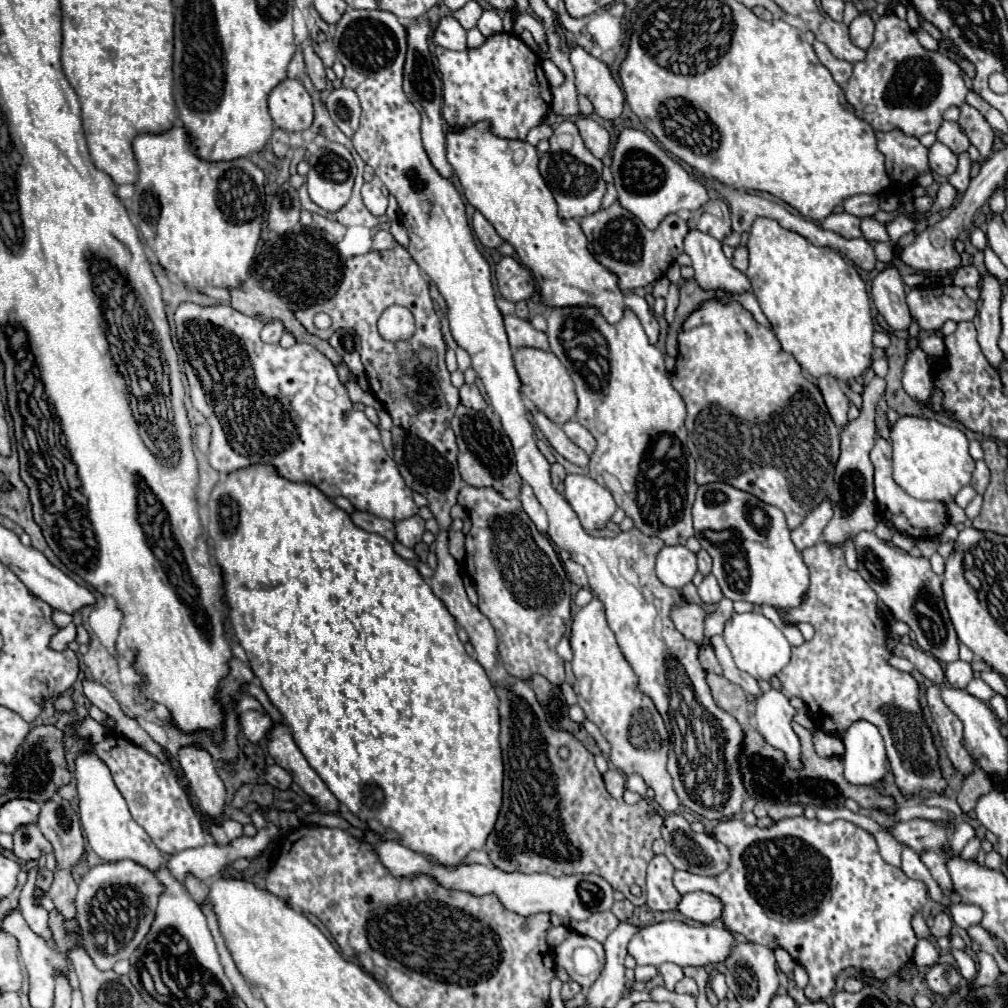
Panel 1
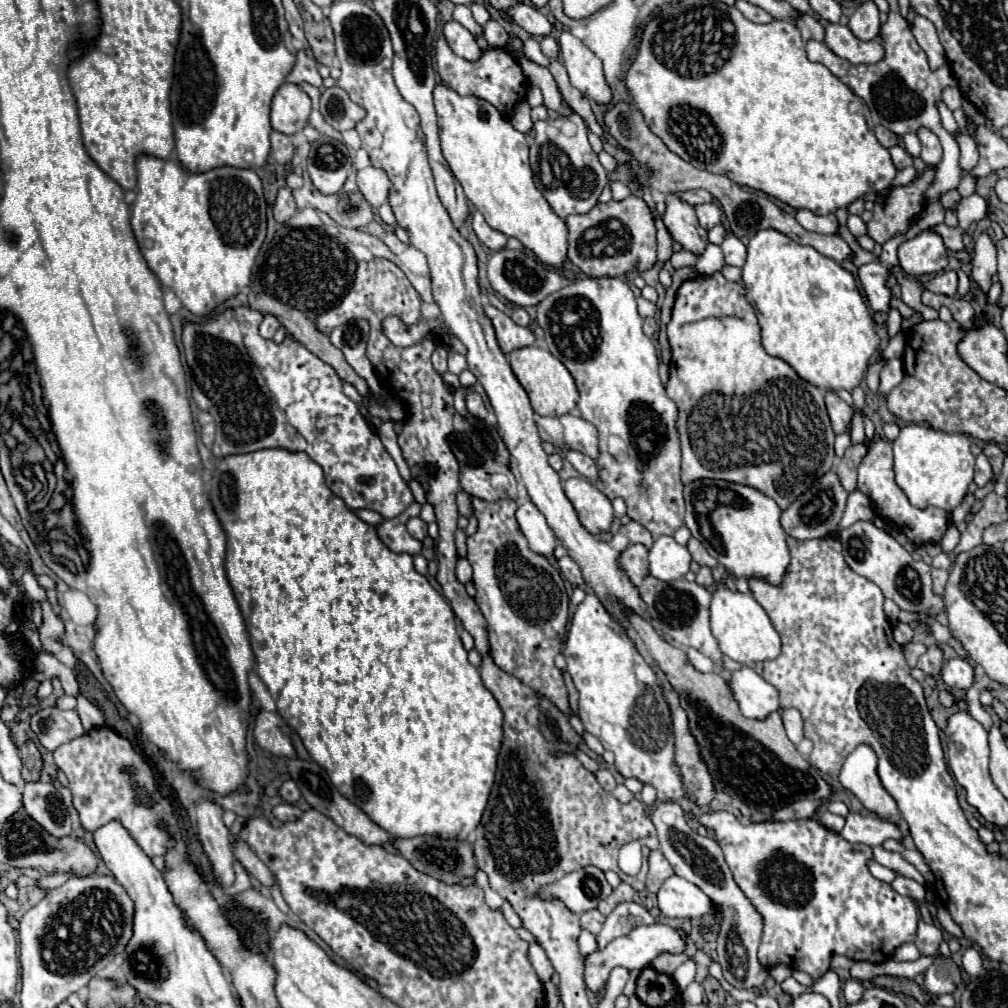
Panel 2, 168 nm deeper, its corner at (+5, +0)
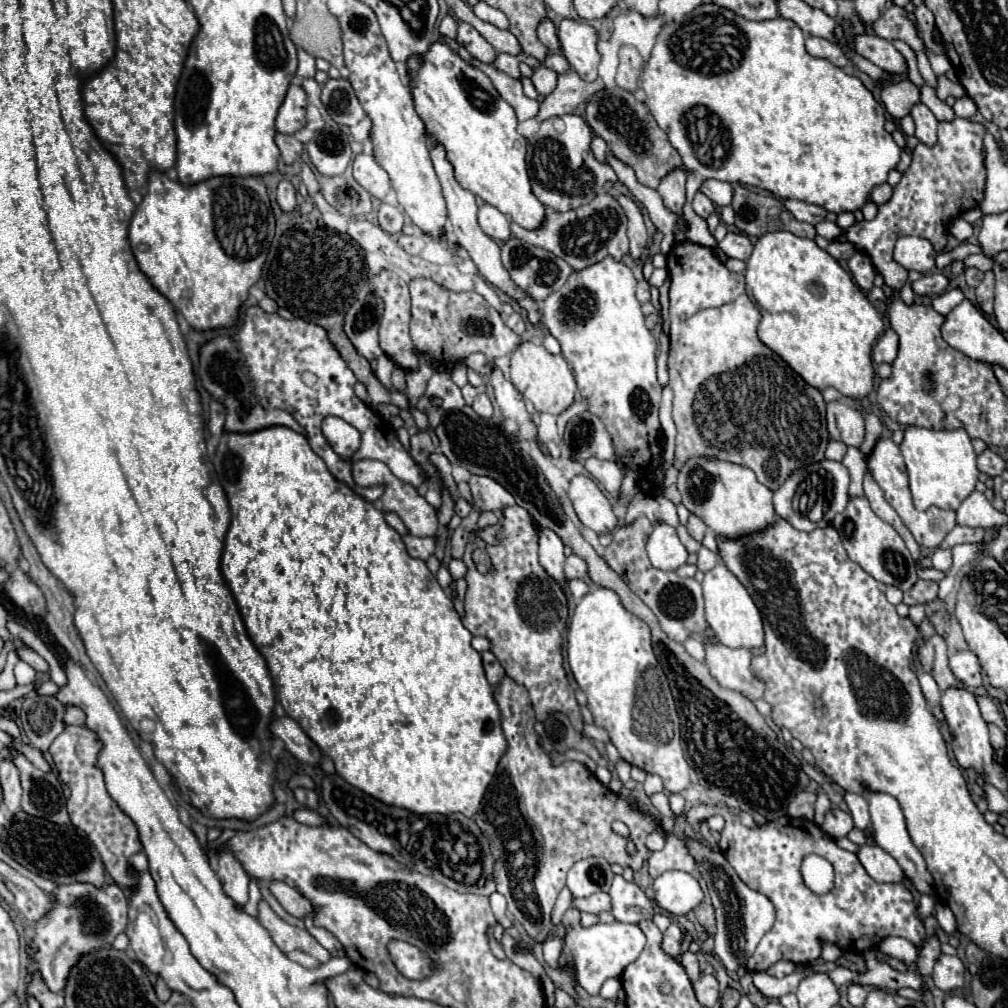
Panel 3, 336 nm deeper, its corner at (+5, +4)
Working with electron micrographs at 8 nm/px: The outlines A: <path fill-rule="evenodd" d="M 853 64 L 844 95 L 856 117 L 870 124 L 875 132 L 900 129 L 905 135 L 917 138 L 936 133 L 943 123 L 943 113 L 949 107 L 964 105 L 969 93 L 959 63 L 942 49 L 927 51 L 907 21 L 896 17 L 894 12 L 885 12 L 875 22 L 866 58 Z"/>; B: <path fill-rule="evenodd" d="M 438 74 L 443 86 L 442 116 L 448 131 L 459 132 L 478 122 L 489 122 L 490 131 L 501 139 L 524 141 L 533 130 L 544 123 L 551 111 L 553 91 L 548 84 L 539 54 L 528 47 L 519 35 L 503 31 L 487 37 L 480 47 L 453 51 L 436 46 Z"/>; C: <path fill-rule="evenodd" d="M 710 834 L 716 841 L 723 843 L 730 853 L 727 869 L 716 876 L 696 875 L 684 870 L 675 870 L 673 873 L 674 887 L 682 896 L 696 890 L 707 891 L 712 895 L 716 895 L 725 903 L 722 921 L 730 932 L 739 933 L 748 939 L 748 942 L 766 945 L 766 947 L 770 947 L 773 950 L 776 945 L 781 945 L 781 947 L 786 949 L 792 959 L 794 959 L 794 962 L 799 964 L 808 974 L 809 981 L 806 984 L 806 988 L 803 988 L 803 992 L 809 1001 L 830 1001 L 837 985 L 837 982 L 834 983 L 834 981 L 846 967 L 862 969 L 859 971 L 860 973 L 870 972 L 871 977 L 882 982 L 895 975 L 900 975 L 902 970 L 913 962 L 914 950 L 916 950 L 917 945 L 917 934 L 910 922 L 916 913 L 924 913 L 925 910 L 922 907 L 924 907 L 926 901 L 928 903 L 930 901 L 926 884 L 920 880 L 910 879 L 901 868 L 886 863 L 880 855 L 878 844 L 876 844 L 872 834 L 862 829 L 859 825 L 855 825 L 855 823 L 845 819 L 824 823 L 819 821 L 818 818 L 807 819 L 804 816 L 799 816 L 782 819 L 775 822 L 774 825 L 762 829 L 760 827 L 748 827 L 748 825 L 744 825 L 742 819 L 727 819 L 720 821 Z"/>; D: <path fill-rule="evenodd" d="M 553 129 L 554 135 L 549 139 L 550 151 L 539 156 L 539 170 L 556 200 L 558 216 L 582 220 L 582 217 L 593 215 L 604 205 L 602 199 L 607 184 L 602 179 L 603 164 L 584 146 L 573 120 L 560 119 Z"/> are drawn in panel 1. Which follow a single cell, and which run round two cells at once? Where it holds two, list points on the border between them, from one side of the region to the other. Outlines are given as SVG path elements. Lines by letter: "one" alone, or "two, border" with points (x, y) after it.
A: one
B: one
C: one
D: one

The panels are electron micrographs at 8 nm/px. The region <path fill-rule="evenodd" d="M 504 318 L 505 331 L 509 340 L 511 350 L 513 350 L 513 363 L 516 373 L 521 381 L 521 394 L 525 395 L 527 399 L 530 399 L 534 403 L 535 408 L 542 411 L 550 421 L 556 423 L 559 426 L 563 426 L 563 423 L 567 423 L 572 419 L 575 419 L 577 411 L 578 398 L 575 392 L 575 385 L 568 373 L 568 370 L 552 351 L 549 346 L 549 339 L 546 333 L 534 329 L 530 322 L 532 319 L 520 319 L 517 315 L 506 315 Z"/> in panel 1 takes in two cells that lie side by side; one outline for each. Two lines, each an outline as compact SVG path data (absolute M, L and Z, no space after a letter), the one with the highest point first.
M515 314L506 315L503 318L511 350L519 348L550 350L548 335L534 329L530 325L532 319L520 319Z
M535 348L513 350L513 363L521 381L521 394L534 403L550 421L559 426L575 419L578 398L568 370L552 351Z

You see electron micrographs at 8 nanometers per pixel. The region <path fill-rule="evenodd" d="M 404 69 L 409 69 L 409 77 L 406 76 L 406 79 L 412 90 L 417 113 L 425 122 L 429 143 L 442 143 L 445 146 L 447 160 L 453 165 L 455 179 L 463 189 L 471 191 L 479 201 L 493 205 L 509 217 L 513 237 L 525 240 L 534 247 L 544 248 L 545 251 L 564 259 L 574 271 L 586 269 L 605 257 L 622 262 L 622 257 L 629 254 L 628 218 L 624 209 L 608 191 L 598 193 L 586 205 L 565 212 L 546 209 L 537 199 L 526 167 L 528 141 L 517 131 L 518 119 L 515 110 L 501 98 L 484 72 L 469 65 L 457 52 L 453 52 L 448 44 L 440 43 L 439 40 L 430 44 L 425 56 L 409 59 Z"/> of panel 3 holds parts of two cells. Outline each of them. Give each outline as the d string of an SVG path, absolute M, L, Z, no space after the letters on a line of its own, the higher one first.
M435 40L432 44L430 44L429 51L426 51L425 56L422 57L414 57L409 59L407 63L404 65L404 69L409 69L409 77L406 76L407 81L409 81L410 90L412 90L413 99L415 103L415 107L419 117L423 119L425 122L425 128L428 134L429 143L442 143L445 146L445 152L447 154L447 160L454 167L454 175L455 179L457 179L459 185L466 189L467 191L471 191L473 195L476 195L476 198L479 201L488 203L488 205L493 205L495 209L501 211L503 215L509 217L510 222L516 223L516 225L520 225L524 229L538 229L541 227L542 223L545 222L546 217L546 207L537 199L537 197L533 193L533 189L531 187L531 183L529 180L529 175L526 167L526 154L528 141L519 133L518 130L518 119L513 110L513 107L504 101L499 95L498 91L496 91L494 85L491 84L491 81L484 72L480 71L476 67L469 65L466 61L464 61L457 52L453 52L452 48L449 48L448 44L440 43L439 40Z
M608 191L598 193L590 203L570 211L562 212L548 208L545 222L538 229L524 229L513 222L510 222L510 229L516 239L525 240L534 247L544 248L545 251L564 259L574 271L586 269L605 257L622 262L622 257L630 251L626 212Z

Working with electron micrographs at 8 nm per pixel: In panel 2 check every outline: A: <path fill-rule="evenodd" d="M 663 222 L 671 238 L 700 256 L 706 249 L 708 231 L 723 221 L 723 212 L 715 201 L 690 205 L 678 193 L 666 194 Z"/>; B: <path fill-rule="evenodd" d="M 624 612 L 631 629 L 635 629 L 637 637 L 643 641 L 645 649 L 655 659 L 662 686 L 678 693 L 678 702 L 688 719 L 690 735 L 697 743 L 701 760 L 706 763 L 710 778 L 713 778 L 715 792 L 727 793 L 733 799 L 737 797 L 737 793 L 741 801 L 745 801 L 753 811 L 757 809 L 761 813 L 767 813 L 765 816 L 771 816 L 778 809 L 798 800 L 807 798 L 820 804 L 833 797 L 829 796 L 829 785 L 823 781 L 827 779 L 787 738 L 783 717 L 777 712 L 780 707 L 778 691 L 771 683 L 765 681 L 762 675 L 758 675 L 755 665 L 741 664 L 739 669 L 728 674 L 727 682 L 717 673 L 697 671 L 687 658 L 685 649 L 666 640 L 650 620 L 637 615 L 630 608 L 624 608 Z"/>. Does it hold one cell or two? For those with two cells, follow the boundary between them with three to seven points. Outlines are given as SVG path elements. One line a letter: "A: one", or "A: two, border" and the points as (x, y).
A: two, border (694, 205), (697, 221), (707, 231)
B: two, border (726, 682), (725, 684), (738, 709), (746, 716), (763, 718), (771, 711), (776, 712)

